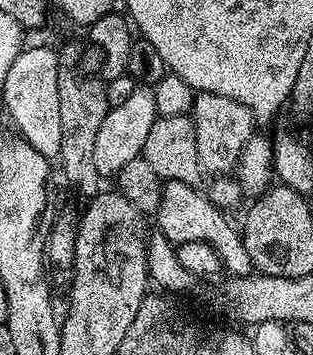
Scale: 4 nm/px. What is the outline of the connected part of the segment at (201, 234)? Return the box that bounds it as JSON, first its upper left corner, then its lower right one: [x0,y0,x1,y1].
[156,181,255,278]

